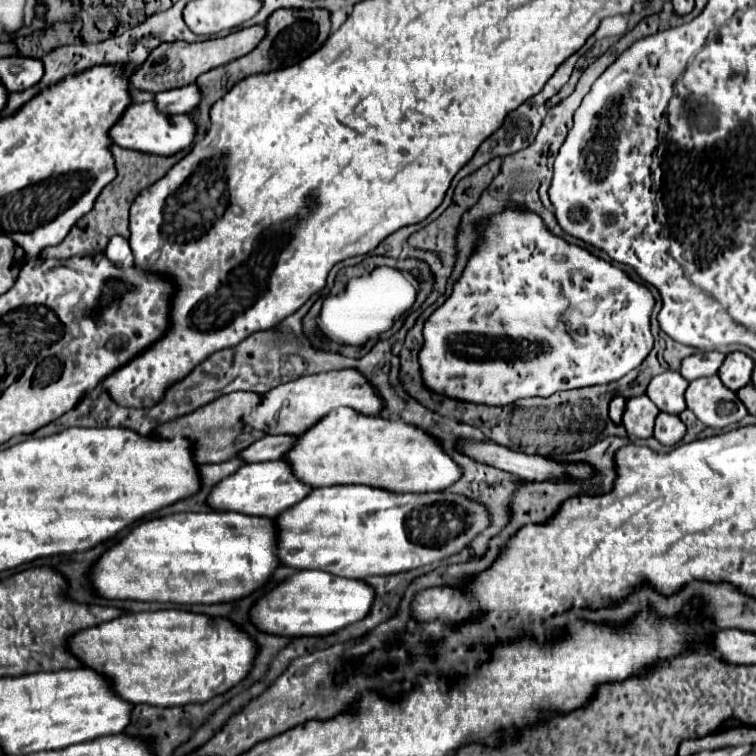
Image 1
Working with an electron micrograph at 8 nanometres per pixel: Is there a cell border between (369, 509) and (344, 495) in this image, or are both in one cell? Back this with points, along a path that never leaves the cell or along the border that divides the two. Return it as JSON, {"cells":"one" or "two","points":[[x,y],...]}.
{"cells":"one","points":[[369,500]]}

